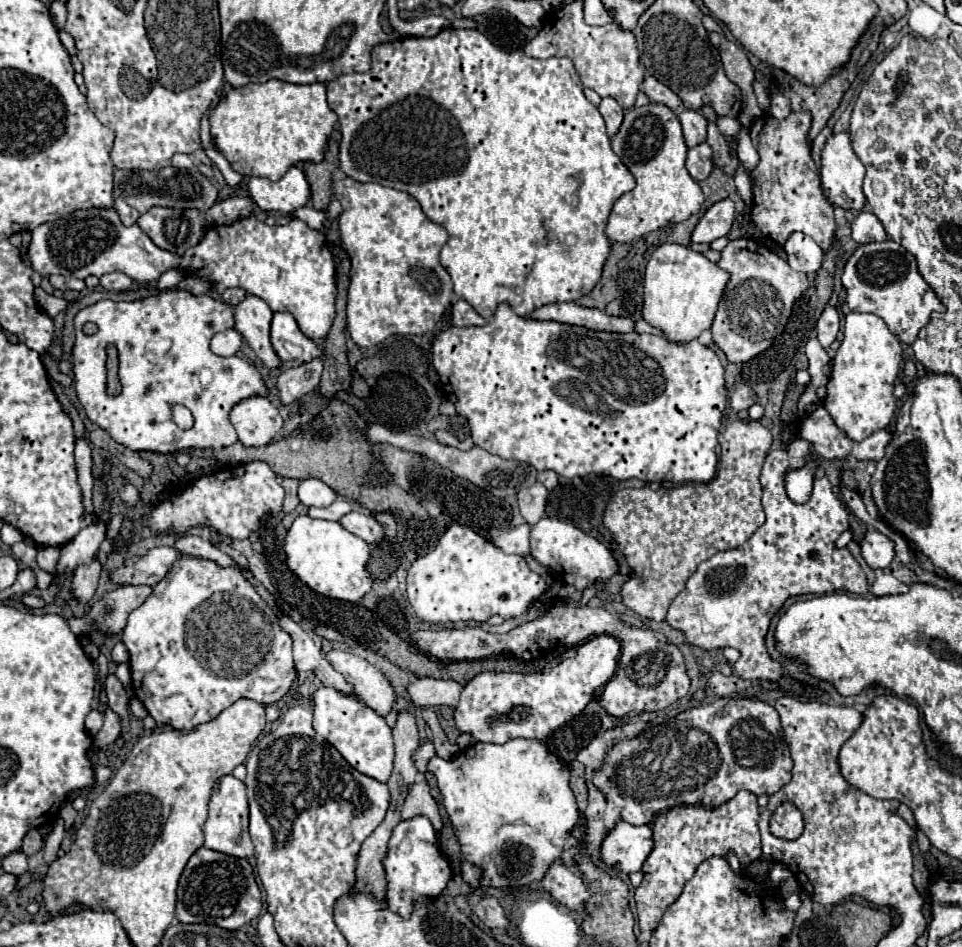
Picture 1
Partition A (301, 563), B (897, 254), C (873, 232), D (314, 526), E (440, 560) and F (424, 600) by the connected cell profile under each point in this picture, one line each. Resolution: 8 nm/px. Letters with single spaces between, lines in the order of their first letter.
A D
B
C
E F

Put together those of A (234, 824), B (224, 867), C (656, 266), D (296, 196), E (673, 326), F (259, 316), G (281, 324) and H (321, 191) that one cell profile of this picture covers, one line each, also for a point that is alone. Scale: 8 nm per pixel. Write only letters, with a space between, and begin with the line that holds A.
A
B
C E
D
F
G
H

